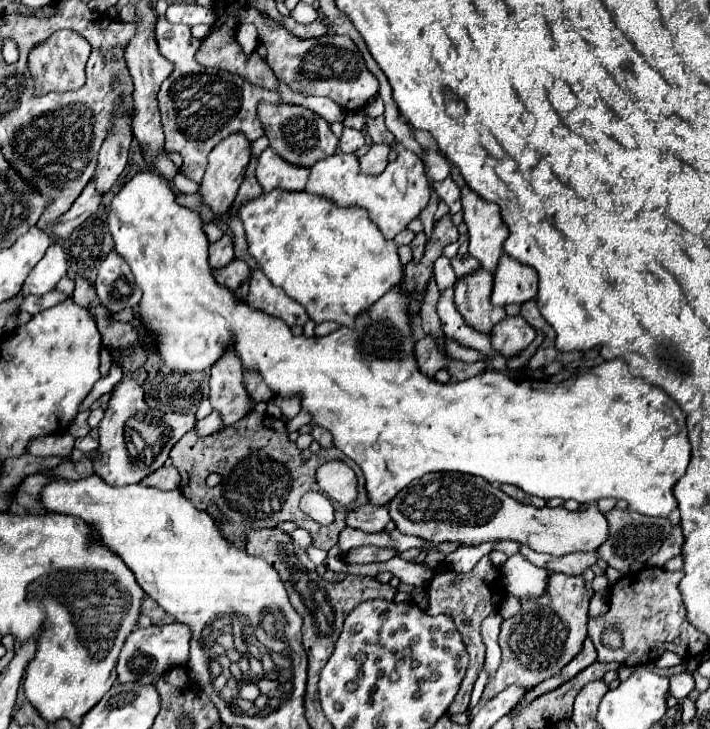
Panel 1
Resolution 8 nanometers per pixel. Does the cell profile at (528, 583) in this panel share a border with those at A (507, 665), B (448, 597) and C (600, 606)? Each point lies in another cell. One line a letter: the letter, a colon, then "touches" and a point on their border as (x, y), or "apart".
A: touches (539, 595)
B: touches (500, 580)
C: apart

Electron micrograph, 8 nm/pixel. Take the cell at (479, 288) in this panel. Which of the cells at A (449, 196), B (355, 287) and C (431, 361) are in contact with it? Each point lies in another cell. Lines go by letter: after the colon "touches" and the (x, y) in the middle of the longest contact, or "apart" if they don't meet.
A: apart
B: apart
C: apart

